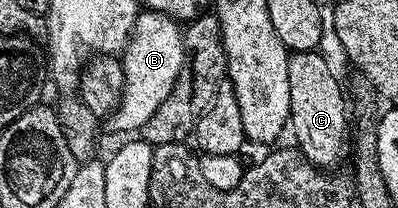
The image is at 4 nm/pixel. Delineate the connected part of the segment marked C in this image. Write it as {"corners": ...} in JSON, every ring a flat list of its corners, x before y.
{"corners":[[297,50,288,57,291,109,289,130,295,133,294,145,308,162,320,168,331,168,327,166,333,165,349,150,349,102,345,97,344,83,343,86,339,83,338,76,331,71,330,64,321,55,319,50]]}

